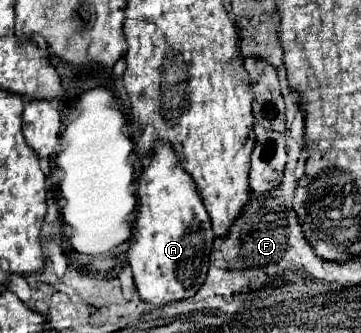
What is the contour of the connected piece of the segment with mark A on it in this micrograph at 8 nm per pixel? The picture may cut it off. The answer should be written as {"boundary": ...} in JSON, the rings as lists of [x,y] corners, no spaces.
{"boundary":[[[156,141],[154,151],[150,153],[150,163],[140,173],[136,221],[132,227],[134,227],[134,233],[128,241],[130,243],[128,263],[132,267],[132,275],[134,275],[134,283],[140,293],[140,299],[152,305],[166,305],[172,301],[192,297],[206,279],[208,255],[212,249],[214,233],[212,233],[208,211],[204,207],[204,201],[198,193],[194,179],[184,171],[184,167],[176,157],[176,151],[166,141]]]}

